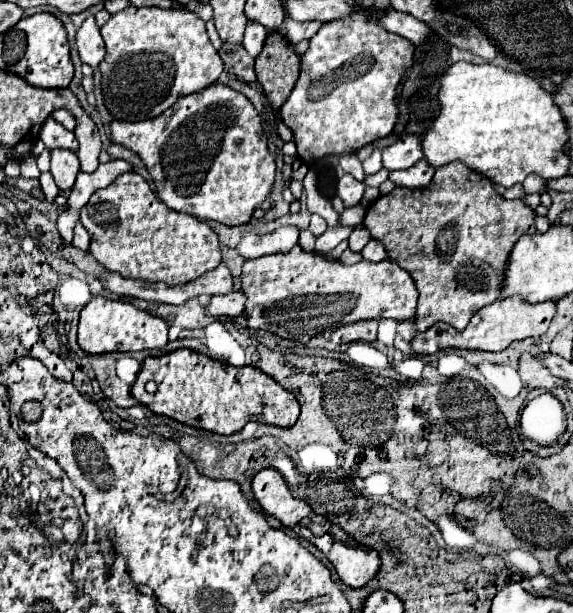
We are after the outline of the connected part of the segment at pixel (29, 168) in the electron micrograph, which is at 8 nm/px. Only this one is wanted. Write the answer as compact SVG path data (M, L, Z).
M33 154L23 156L23 160L19 160L19 164L21 164L21 176L23 178L37 178L39 176L39 168L37 168Z

